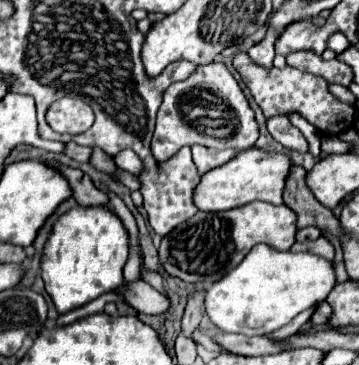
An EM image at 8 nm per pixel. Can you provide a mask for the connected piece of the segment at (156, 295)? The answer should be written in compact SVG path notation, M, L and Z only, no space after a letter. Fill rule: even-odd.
M136 280L128 286L120 286L118 292L126 298L130 306L134 306L142 314L164 314L170 310L170 302L158 290L154 290L144 280Z

